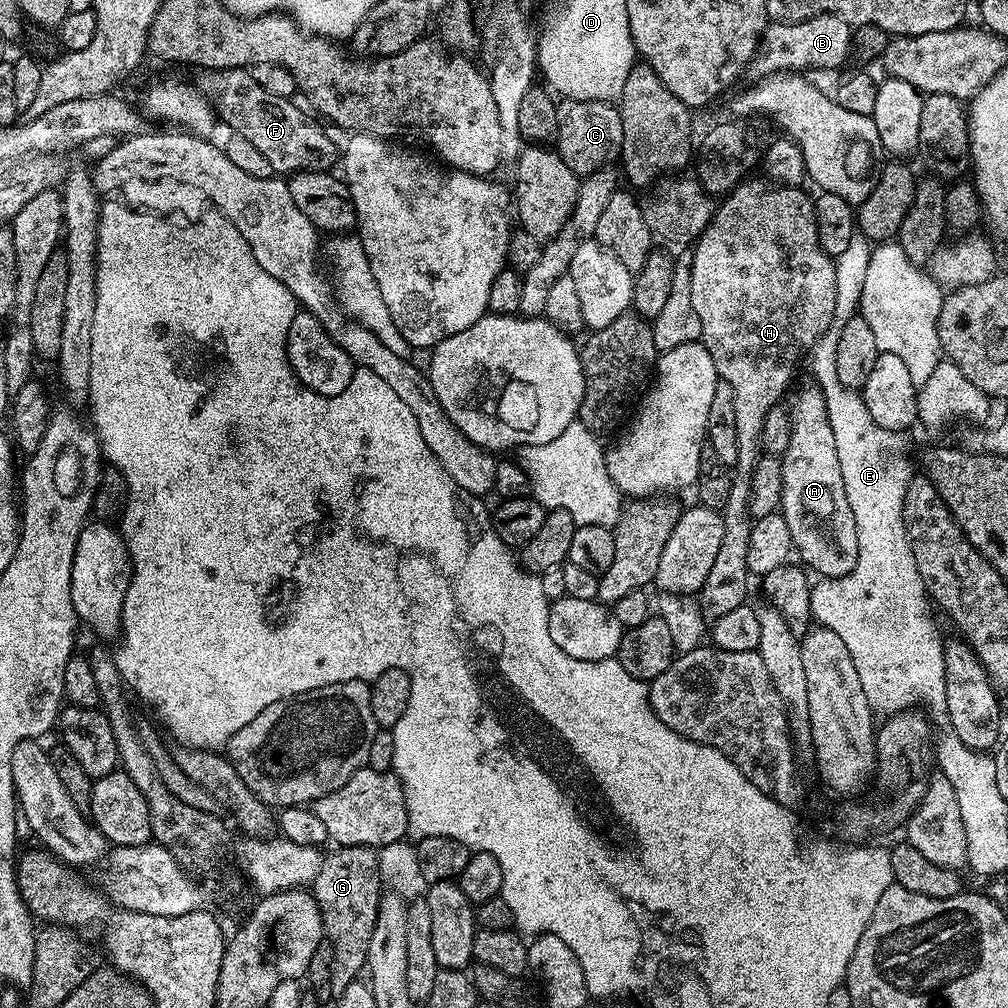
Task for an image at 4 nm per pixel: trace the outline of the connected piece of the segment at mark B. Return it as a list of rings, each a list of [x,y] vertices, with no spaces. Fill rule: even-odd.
[[[815,16],[801,24],[769,23],[768,31],[760,43],[760,51],[754,61],[755,67],[765,68],[768,74],[780,74],[785,70],[808,70],[804,68],[840,68],[853,51],[853,29],[837,16]]]

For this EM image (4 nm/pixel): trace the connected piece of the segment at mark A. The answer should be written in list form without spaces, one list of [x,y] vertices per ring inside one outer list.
[[[812,388],[806,389],[797,398],[796,405],[793,403],[790,408],[790,446],[782,457],[782,513],[789,524],[795,555],[800,555],[799,559],[813,573],[816,571],[821,577],[839,579],[855,570],[855,563],[858,562],[858,530],[854,510],[850,510],[850,502],[846,502],[846,486],[842,486],[842,466],[838,466],[838,450],[834,430],[830,430],[824,409],[824,393]]]

